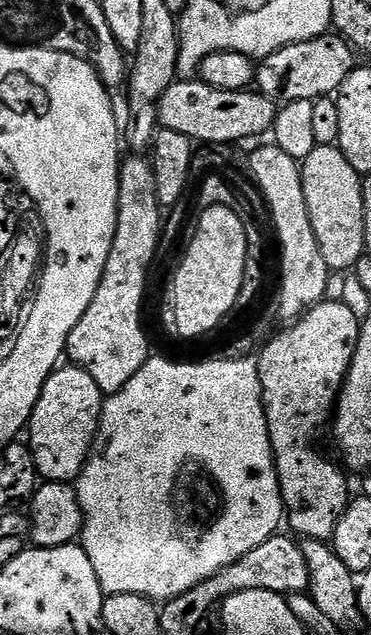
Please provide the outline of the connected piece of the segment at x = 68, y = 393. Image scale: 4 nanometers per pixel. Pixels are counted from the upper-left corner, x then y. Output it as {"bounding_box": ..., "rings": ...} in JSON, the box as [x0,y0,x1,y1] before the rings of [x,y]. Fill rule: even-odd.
{"bounding_box":[26,364,105,483],"rings":[[[61,364],[46,379],[26,426],[26,444],[32,451],[36,472],[44,481],[72,483],[79,478],[96,443],[105,400],[94,378],[74,364]]]}

